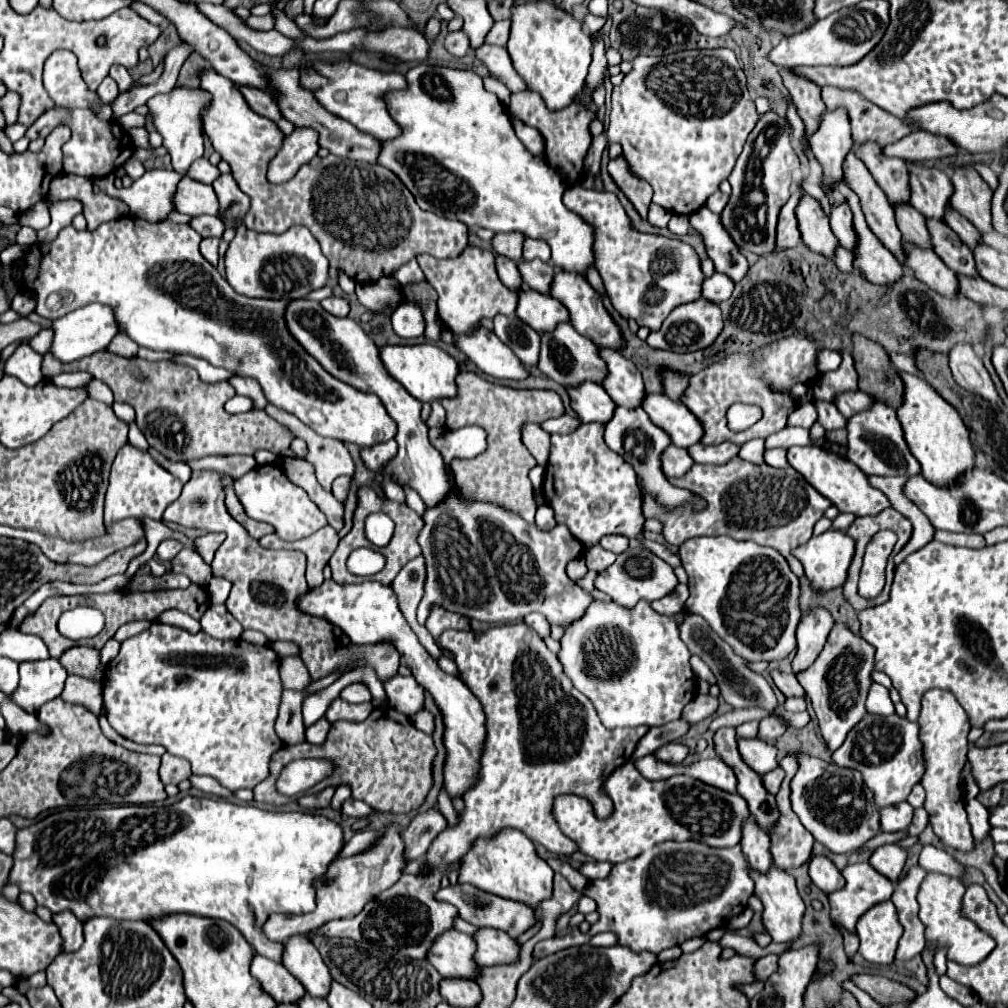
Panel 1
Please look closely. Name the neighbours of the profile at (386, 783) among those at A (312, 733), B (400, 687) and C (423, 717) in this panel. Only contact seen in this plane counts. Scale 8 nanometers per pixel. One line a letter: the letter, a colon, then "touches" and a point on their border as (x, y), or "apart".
A: touches (323, 741)
B: touches (398, 710)
C: touches (416, 727)

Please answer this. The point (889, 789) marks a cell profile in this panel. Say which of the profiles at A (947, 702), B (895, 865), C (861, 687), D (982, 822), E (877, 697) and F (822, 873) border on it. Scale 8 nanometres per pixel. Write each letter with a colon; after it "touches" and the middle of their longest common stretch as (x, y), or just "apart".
A: touches (923, 750)
B: apart
C: touches (849, 731)
D: apart
E: touches (879, 713)
F: apart

